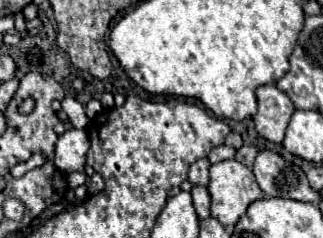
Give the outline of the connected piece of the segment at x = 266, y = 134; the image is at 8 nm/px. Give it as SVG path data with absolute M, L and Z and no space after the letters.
M264 85L256 89L258 113L254 115L254 129L260 137L280 143L284 139L286 125L296 111L294 103L276 85Z

